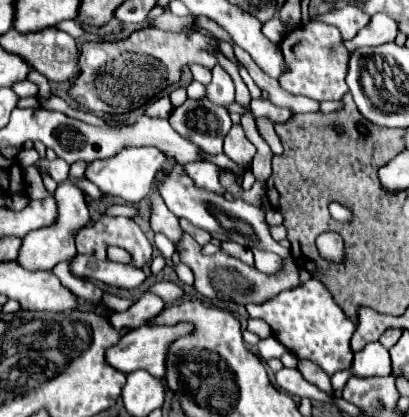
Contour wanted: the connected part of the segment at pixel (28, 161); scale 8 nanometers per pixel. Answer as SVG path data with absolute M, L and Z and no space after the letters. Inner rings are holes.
M22 148L18 152L16 160L18 163L20 163L20 166L24 168L30 165L34 165L39 158L40 156L34 148L29 150Z

